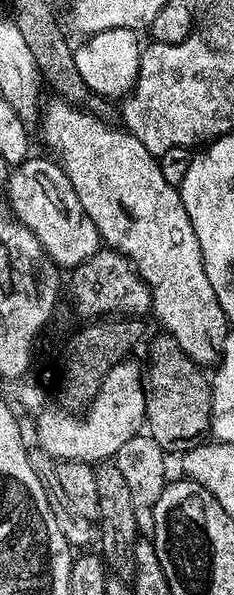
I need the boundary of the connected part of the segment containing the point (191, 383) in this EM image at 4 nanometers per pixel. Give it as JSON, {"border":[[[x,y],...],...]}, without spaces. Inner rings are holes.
{"border":[[[160,334],[150,346],[149,362],[150,372],[142,383],[144,388],[142,409],[144,418],[148,421],[146,427],[148,437],[154,439],[166,452],[188,450],[191,446],[198,445],[200,437],[203,434],[207,435],[212,428],[212,387],[205,371],[192,362],[190,356],[183,358],[179,350],[176,350],[176,346]]]}

